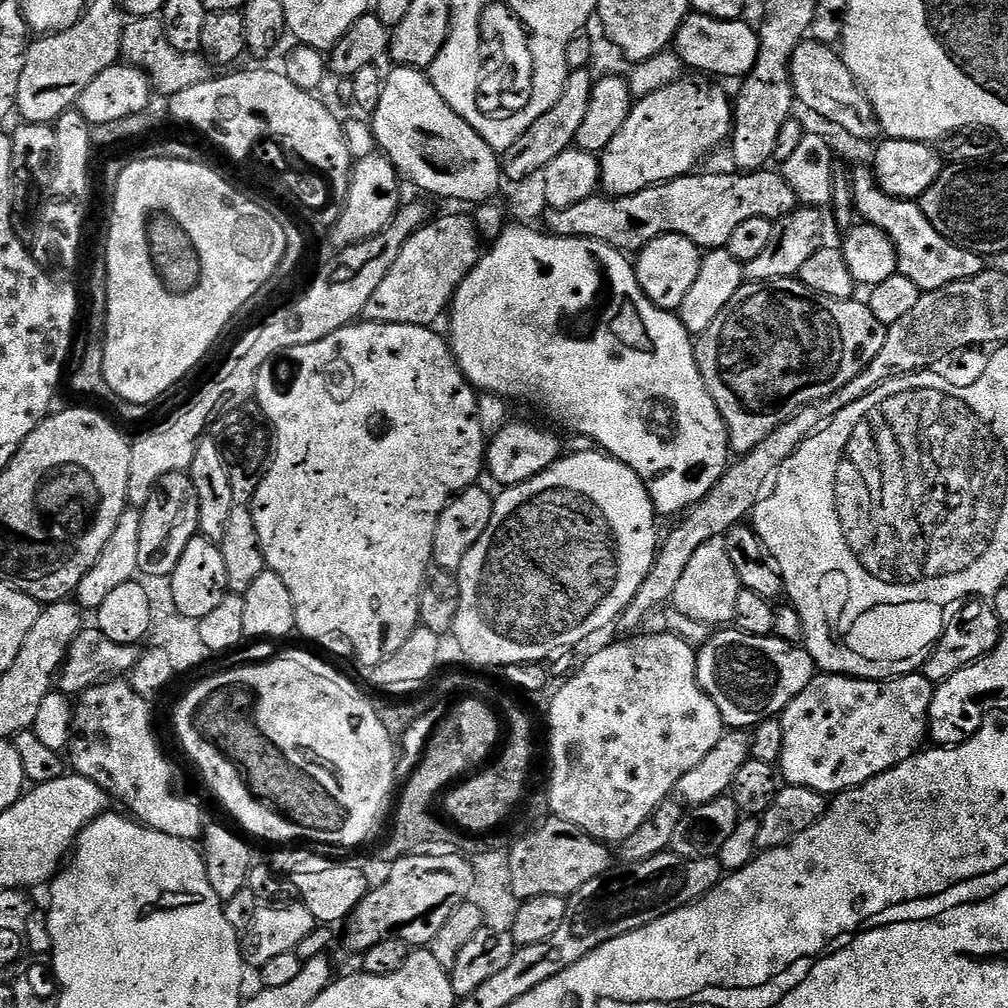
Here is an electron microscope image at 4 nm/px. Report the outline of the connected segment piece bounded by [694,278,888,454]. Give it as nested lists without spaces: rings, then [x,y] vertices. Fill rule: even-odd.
[[[796,278],[746,282],[738,290],[738,294],[734,294],[734,298],[730,298],[730,302],[726,302],[726,310],[722,310],[722,314],[718,314],[718,318],[714,318],[714,322],[705,332],[699,333],[694,344],[696,361],[708,384],[714,402],[720,408],[721,416],[728,423],[728,443],[733,453],[743,454],[754,450],[754,446],[758,446],[758,442],[762,442],[762,438],[774,434],[774,430],[778,430],[778,426],[782,426],[782,422],[786,422],[797,408],[805,408],[808,404],[817,404],[830,394],[834,394],[839,388],[846,386],[846,382],[858,378],[858,374],[862,374],[862,370],[866,370],[866,366],[870,366],[870,362],[874,362],[874,358],[878,358],[878,350],[882,350],[882,342],[886,342],[888,329],[874,316],[867,303],[860,301],[859,304],[858,301],[859,299],[856,298],[839,300],[823,296],[810,290]]]

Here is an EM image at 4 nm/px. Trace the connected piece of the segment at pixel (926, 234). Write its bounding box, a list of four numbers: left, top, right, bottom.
[850,167,985,293]

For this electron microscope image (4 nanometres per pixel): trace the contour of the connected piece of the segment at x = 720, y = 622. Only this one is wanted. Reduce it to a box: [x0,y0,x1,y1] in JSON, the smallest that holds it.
[671,538,740,626]

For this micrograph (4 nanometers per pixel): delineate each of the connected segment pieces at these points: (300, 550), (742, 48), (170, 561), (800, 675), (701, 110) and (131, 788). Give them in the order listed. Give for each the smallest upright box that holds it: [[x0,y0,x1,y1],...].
[[252,322,486,666],[674,14,760,78],[138,472,200,575],[696,626,817,730],[599,74,733,196],[70,678,206,842]]

